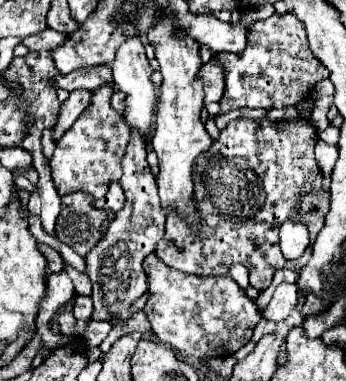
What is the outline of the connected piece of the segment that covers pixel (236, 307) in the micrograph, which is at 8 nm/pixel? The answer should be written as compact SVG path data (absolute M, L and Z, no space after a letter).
M157 255L145 257L145 275L149 299L145 315L159 341L171 345L185 357L207 359L227 357L237 353L249 339L261 315L253 299L249 299L231 275L225 277L197 277L167 267Z

